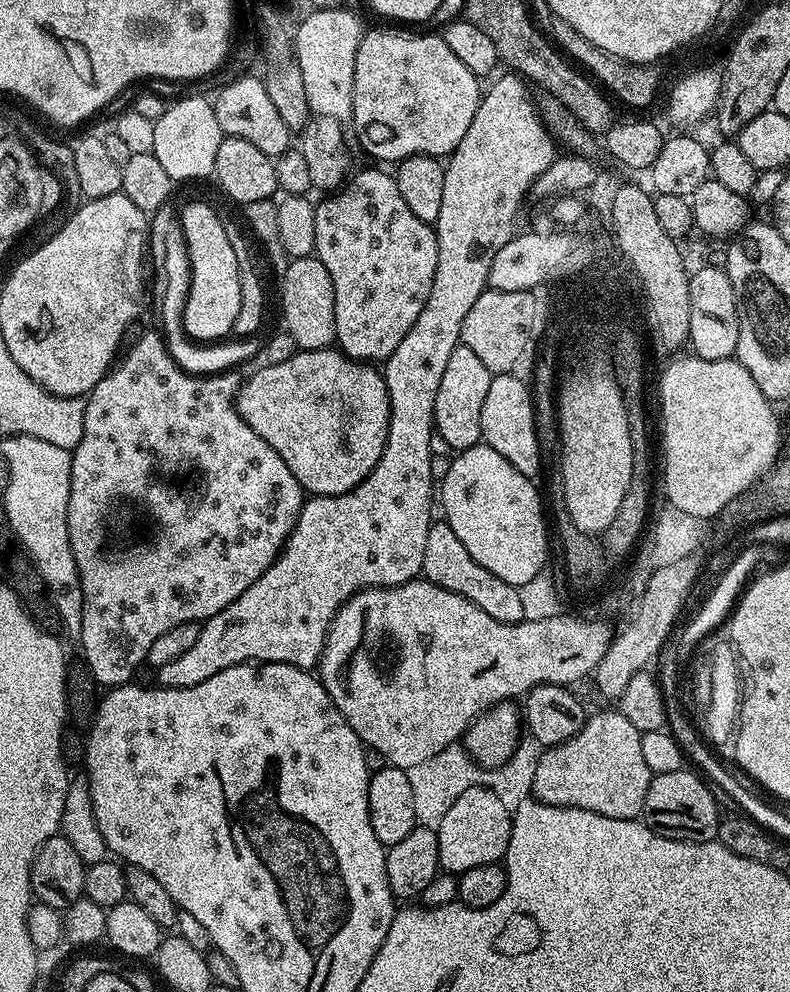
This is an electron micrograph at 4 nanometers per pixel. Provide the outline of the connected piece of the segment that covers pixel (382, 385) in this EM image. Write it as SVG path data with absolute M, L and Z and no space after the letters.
M335 347L297 350L278 366L260 366L236 394L238 414L286 462L290 474L312 496L337 496L358 486L374 470L388 437L388 391L381 369L351 360Z

